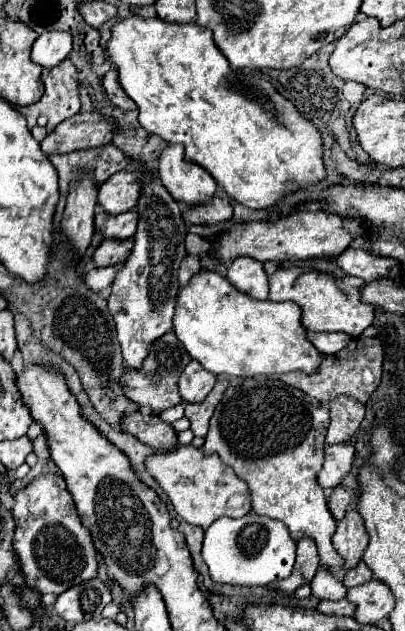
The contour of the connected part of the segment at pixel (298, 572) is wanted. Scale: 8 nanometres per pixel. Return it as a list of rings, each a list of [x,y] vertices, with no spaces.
[[[304,537],[298,541],[298,555],[296,555],[296,563],[294,563],[292,573],[284,581],[276,581],[270,587],[282,589],[286,593],[294,593],[300,585],[306,585],[312,581],[318,565],[320,565],[320,557],[318,557],[316,543],[308,537]]]

